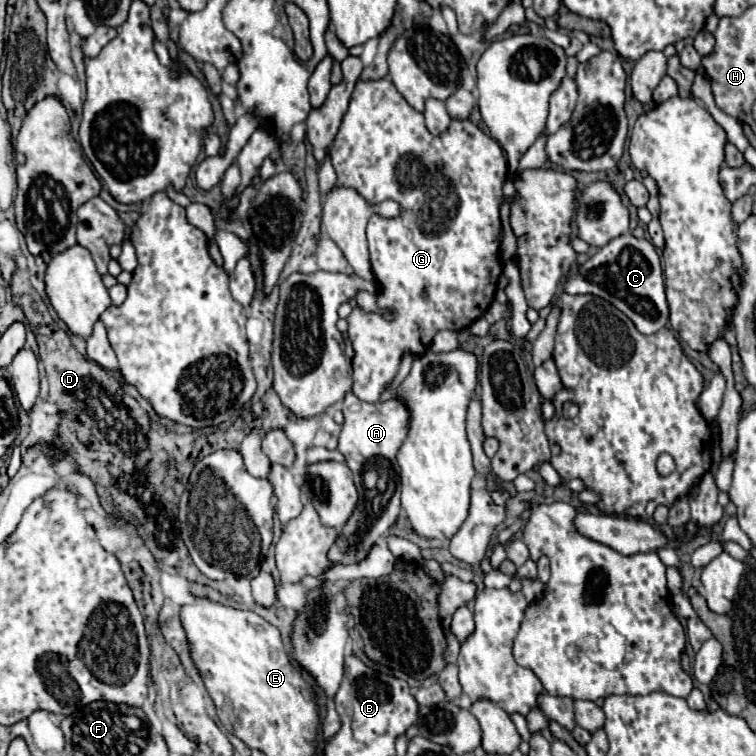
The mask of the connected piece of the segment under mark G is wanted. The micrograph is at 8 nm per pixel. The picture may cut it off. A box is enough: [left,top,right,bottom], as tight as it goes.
[331,79,507,403]

